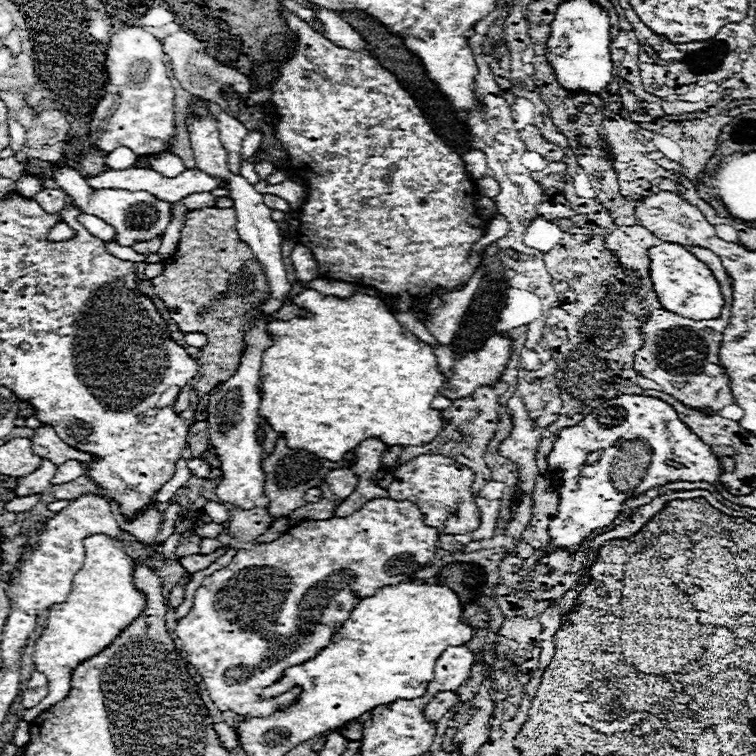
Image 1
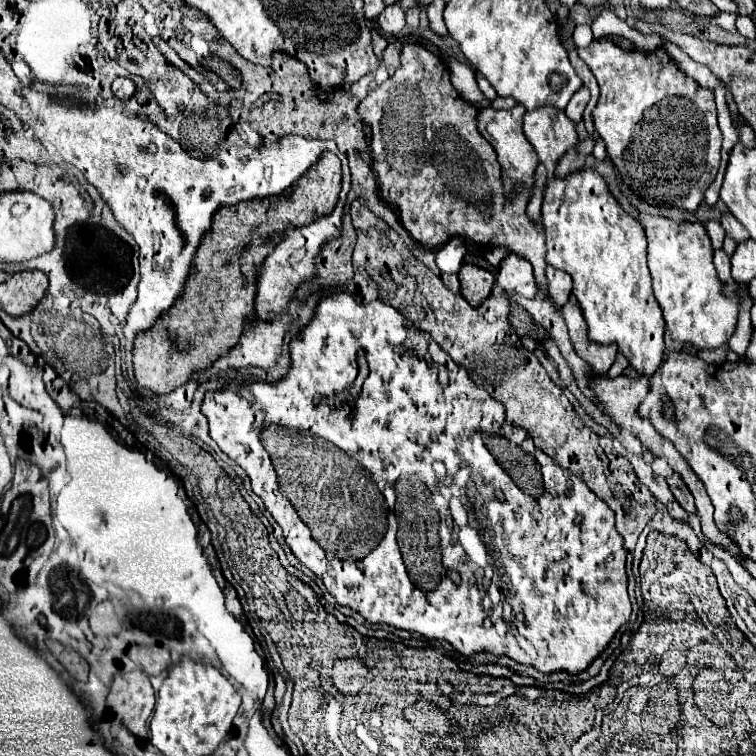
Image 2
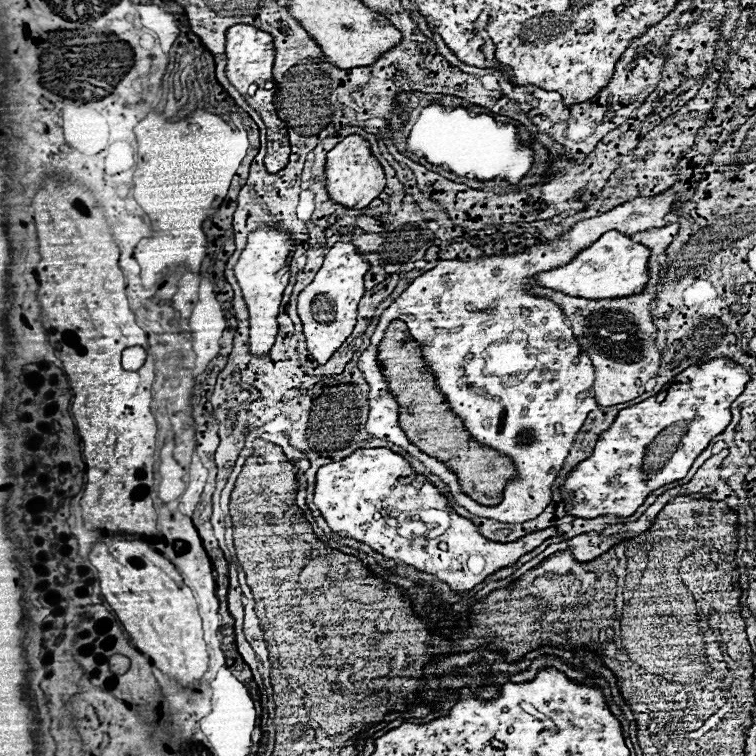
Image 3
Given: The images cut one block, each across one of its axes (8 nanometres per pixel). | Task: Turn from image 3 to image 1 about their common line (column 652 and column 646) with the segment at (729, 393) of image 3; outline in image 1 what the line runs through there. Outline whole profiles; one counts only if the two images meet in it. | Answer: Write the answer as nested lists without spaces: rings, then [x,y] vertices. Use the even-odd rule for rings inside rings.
[[[638,394],[612,398],[594,408],[592,414],[576,426],[562,430],[548,456],[548,464],[550,468],[562,468],[564,480],[560,490],[560,508],[548,530],[552,536],[550,548],[568,550],[578,550],[582,540],[594,528],[612,524],[612,520],[620,516],[620,506],[630,496],[638,496],[654,486],[664,486],[676,480],[704,480],[718,488],[718,478],[722,474],[718,456],[714,456],[712,448],[680,420],[678,412],[670,404],[660,398]],[[666,460],[674,460],[684,466],[666,466]],[[566,462],[570,462],[570,466],[566,466]],[[646,466],[650,466],[650,470],[646,470]]]

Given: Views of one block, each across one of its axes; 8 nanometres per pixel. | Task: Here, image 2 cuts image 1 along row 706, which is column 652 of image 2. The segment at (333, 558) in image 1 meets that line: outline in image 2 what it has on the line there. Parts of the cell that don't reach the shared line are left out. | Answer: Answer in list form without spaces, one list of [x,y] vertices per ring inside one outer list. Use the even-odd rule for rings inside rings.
[[[640,214],[648,234],[648,268],[654,282],[654,296],[664,310],[666,326],[674,340],[690,342],[696,348],[718,348],[734,334],[740,310],[738,292],[732,298],[722,296],[712,264],[712,246],[704,224],[674,222],[662,216]]]

